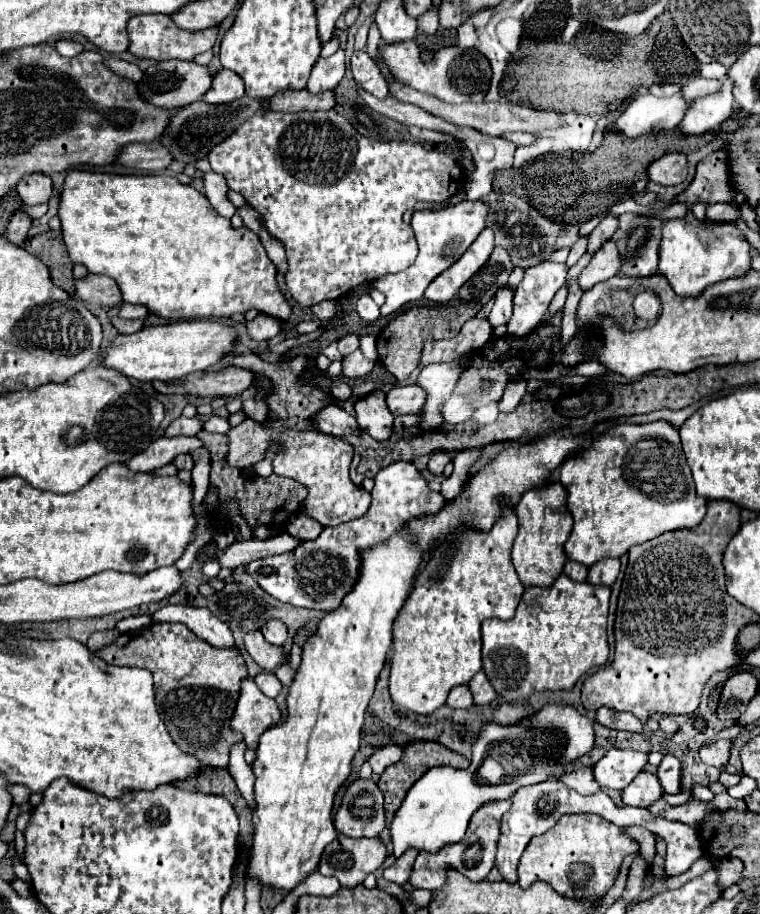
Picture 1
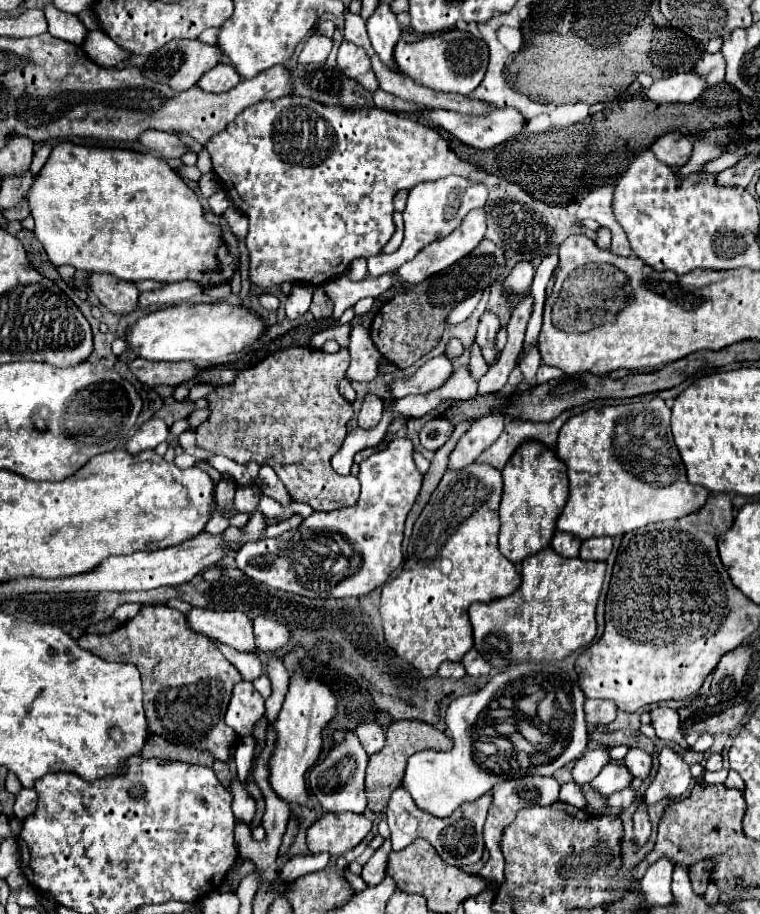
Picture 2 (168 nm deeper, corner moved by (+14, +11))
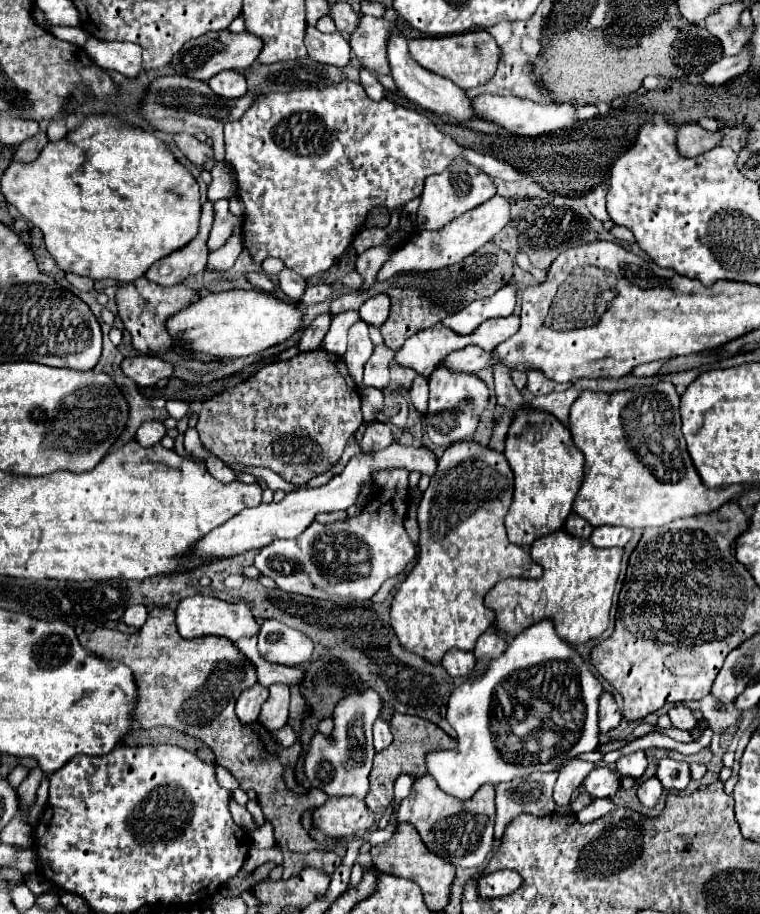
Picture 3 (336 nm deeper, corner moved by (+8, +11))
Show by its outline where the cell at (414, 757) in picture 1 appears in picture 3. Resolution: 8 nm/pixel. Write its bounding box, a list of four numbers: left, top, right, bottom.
[365,715,457,815]

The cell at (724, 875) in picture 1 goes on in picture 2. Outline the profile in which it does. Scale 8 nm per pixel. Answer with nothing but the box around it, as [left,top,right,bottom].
[689,861,709,897]

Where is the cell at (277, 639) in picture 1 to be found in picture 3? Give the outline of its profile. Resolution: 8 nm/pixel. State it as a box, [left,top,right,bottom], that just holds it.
[259,619,313,665]

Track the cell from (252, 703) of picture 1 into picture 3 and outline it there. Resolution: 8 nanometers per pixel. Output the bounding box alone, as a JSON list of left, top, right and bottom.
[235,683,269,725]

